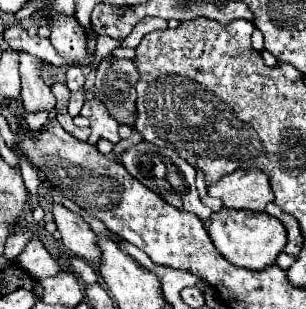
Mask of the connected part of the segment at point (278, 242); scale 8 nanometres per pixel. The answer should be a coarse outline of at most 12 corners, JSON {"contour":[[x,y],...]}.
{"contour":[[222,207],[208,235],[224,259],[272,265],[286,229],[272,215]]}

